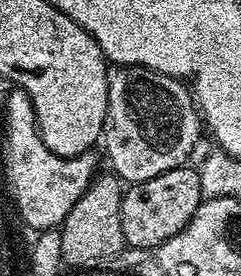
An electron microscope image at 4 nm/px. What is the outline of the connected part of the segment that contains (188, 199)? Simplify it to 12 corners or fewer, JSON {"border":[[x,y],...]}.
{"border":[[196,167],[167,170],[122,195],[123,238],[156,248],[203,195]]}

